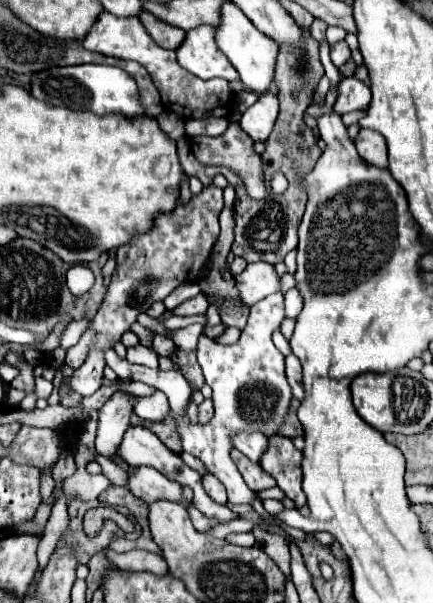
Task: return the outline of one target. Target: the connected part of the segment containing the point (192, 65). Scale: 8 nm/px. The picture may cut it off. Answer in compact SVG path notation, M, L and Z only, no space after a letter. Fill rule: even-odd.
M200 25L186 31L184 43L176 49L178 63L198 75L200 79L220 77L226 81L236 81L238 71L226 61L224 53L214 45L214 27Z

